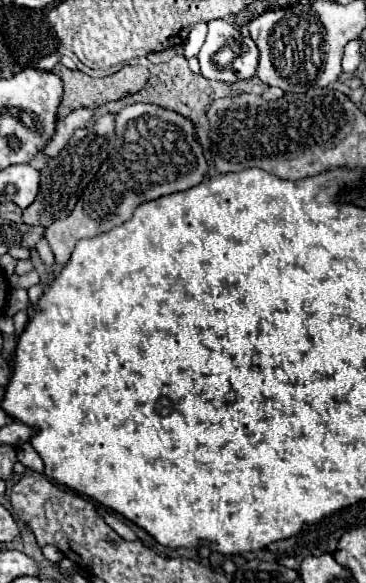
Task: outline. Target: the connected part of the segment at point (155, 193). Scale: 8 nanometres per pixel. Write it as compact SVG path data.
M135 103L117 113L115 133L117 139L109 159L85 187L75 209L65 219L59 219L45 229L45 239L49 241L59 265L69 261L79 239L101 235L125 223L141 203L191 189L207 177L209 165L195 133L195 123L189 117L159 105Z

